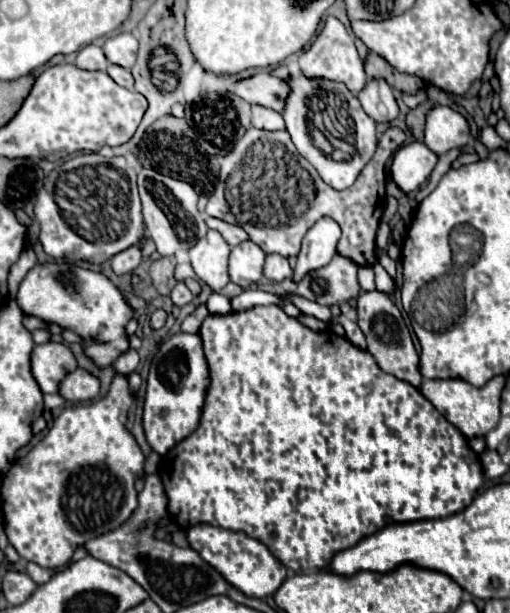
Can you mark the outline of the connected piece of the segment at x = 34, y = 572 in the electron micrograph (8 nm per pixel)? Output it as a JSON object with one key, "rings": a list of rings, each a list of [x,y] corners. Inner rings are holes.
{"rings":[[[25,563],[25,569],[27,569],[27,575],[29,575],[37,585],[49,581],[49,579],[57,573],[57,571],[45,571],[45,569],[39,567],[37,563]]]}

